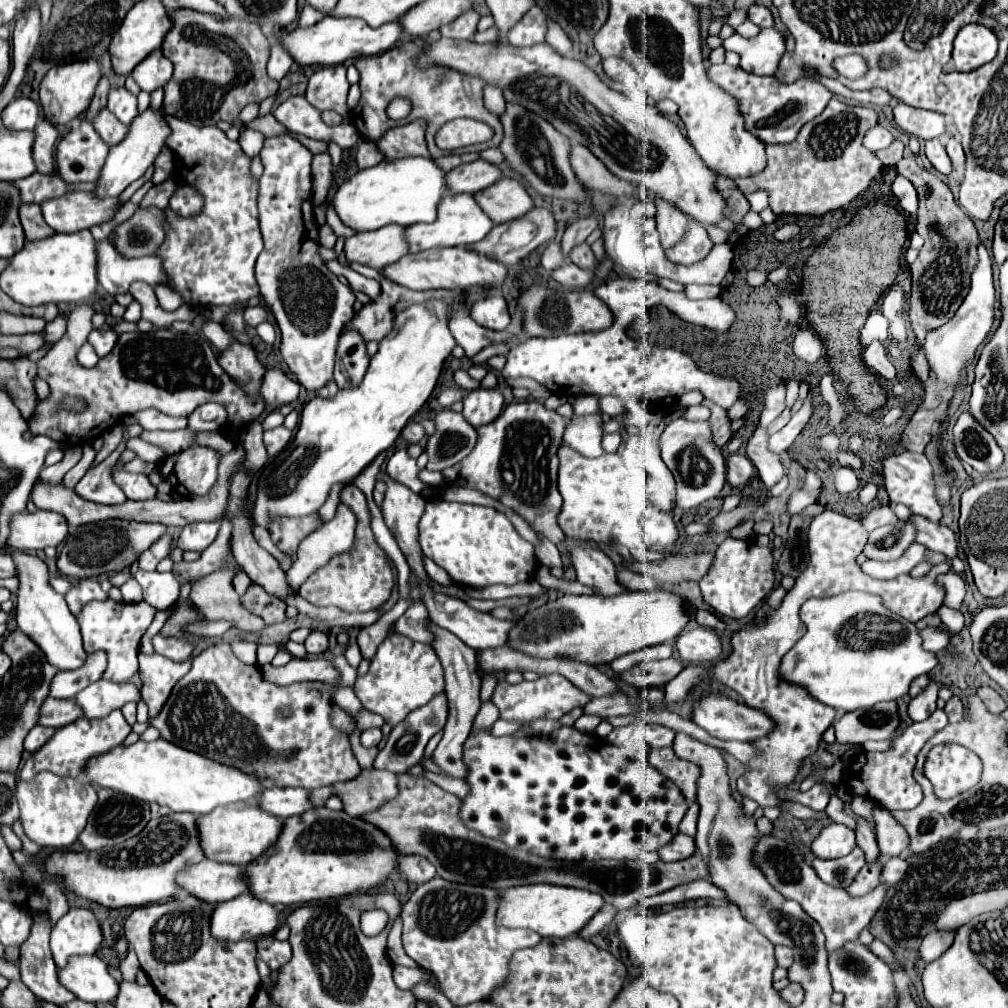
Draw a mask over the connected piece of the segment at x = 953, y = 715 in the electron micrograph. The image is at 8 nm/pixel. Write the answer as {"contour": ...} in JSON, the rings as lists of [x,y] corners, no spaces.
{"contour":[[[951,697],[947,703],[945,703],[945,713],[949,717],[949,721],[961,721],[963,717],[963,703],[959,697]]]}

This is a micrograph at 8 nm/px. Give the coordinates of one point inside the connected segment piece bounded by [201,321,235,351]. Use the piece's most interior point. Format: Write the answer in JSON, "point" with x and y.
{"point":[213,331]}

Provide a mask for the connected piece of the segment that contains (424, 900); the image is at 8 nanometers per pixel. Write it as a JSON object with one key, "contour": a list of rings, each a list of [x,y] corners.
{"contour":[[[433,877],[431,881],[419,885],[401,909],[405,953],[411,959],[415,959],[423,969],[429,969],[435,973],[441,985],[441,991],[447,995],[447,999],[453,1005],[469,1005],[469,1003],[487,999],[495,987],[503,985],[509,971],[509,959],[513,957],[513,953],[525,947],[535,947],[541,941],[541,935],[529,929],[499,927],[495,923],[497,899],[499,895],[489,887],[461,885],[461,883],[445,881],[441,877]]]}

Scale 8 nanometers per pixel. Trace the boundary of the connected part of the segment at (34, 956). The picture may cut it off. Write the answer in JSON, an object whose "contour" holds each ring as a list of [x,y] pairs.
{"contour":[[[49,913],[33,915],[31,933],[21,945],[19,957],[19,971],[21,981],[43,1001],[49,1003],[65,1003],[71,1001],[71,995],[57,981],[57,967],[49,946],[51,933],[51,919]]]}

